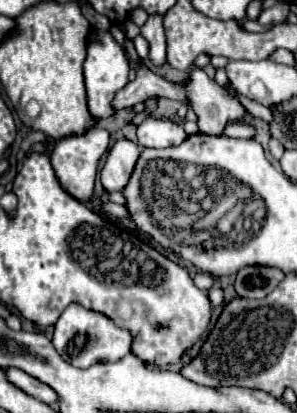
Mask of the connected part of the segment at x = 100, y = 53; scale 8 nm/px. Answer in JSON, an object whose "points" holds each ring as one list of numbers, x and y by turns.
{"points":[[96,30,96,34,98,34,98,42,88,42,86,46,88,56,84,62,88,108,96,118,110,118,116,114,116,110,110,110,110,98,114,98,114,94,128,84,128,58,120,48,120,44,116,44,108,32]]}

